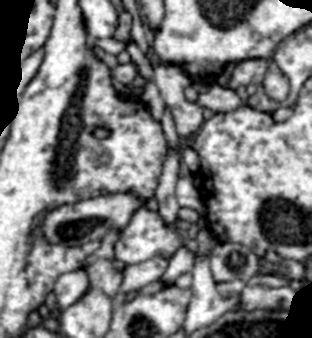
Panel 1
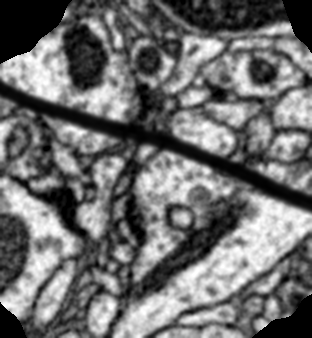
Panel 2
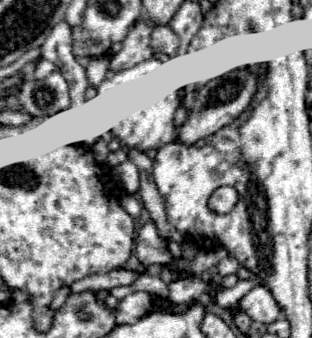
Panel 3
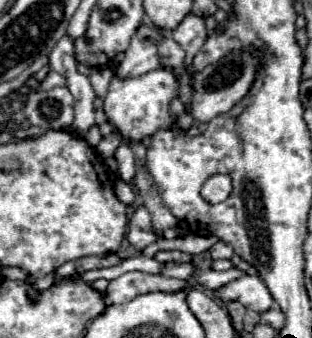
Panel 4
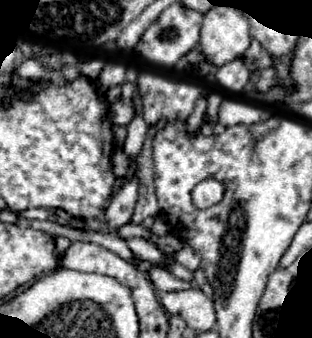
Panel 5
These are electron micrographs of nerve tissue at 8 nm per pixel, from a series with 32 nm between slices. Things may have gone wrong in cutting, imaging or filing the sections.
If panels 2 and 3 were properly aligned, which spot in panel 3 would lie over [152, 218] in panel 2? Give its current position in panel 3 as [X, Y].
[212, 224]

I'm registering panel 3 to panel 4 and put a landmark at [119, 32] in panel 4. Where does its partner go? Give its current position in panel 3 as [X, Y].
[116, 25]

